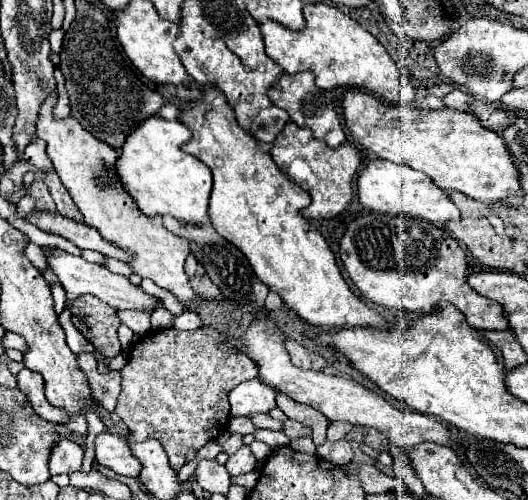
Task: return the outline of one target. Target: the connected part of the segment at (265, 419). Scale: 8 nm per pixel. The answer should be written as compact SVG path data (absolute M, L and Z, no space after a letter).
M266 413L252 415L250 419L252 419L252 423L254 423L256 427L262 427L262 429L272 429L272 431L280 431L280 429L282 429L282 423L276 421L276 419L272 419L272 417L266 415Z

